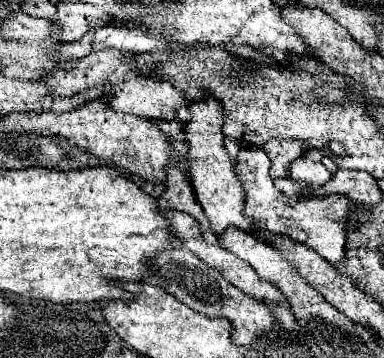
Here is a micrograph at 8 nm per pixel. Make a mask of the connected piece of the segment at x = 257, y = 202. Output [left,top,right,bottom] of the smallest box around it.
[234,145,350,263]

